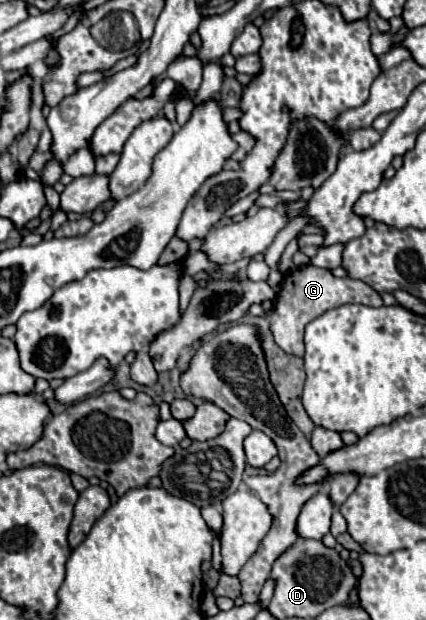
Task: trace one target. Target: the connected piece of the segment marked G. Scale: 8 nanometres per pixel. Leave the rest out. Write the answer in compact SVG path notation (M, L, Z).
M303 266L295 268L283 280L283 290L279 292L279 302L275 300L275 310L271 314L271 332L275 342L293 356L303 356L303 330L317 316L325 314L331 308L343 304L367 304L367 306L383 306L381 296L363 282L353 282L351 278L335 278L329 270Z

